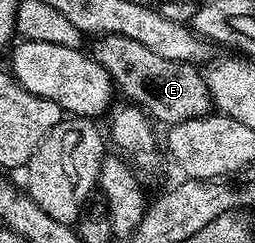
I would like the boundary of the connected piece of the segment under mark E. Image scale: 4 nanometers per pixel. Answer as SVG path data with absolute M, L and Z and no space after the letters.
M104 33L93 38L92 56L114 81L117 92L127 97L127 102L145 111L155 122L163 121L169 127L184 123L188 119L205 117L211 112L212 102L209 89L201 72L193 64L185 61L169 61L156 51L148 51L144 43L128 39L128 35Z

